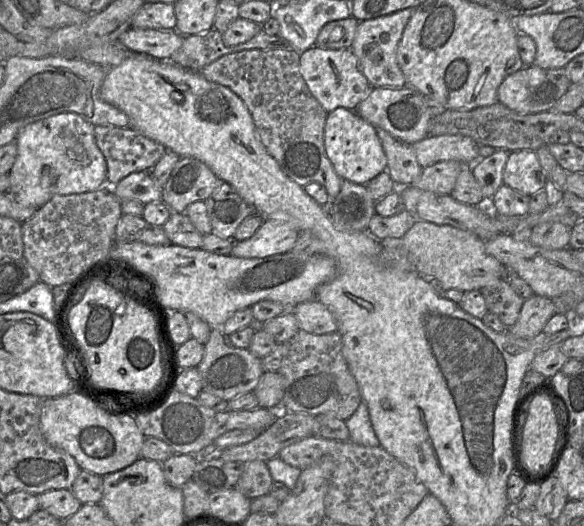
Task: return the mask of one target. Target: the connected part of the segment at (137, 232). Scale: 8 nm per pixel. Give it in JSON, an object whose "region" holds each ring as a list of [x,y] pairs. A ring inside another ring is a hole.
{"region":[[[122,214],[116,225],[118,243],[139,241],[148,245],[172,244],[162,226],[150,224],[141,216]]]}

